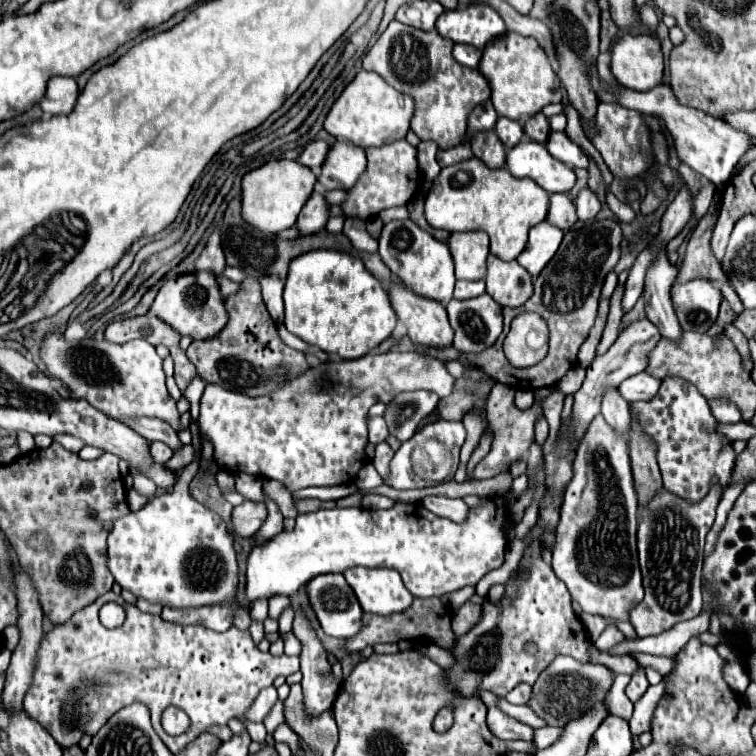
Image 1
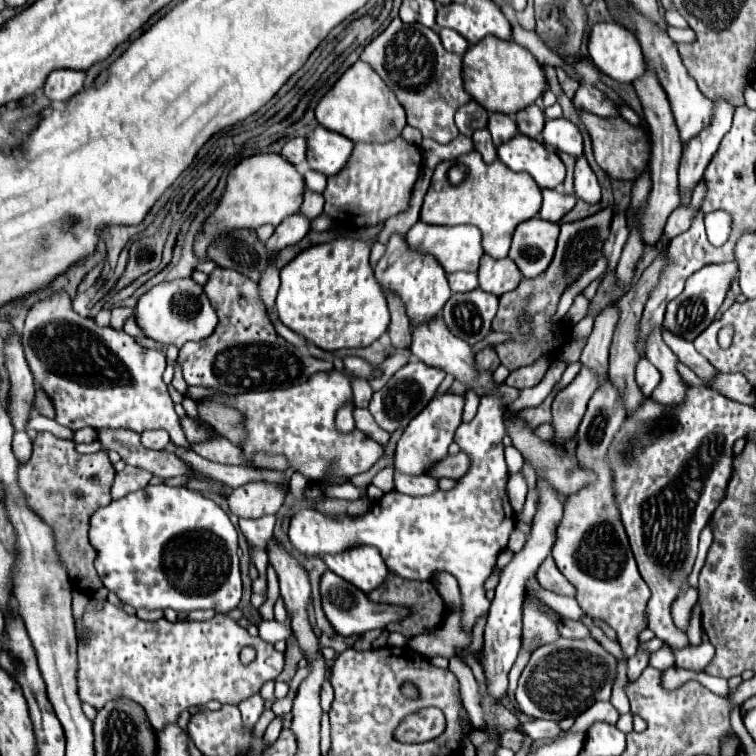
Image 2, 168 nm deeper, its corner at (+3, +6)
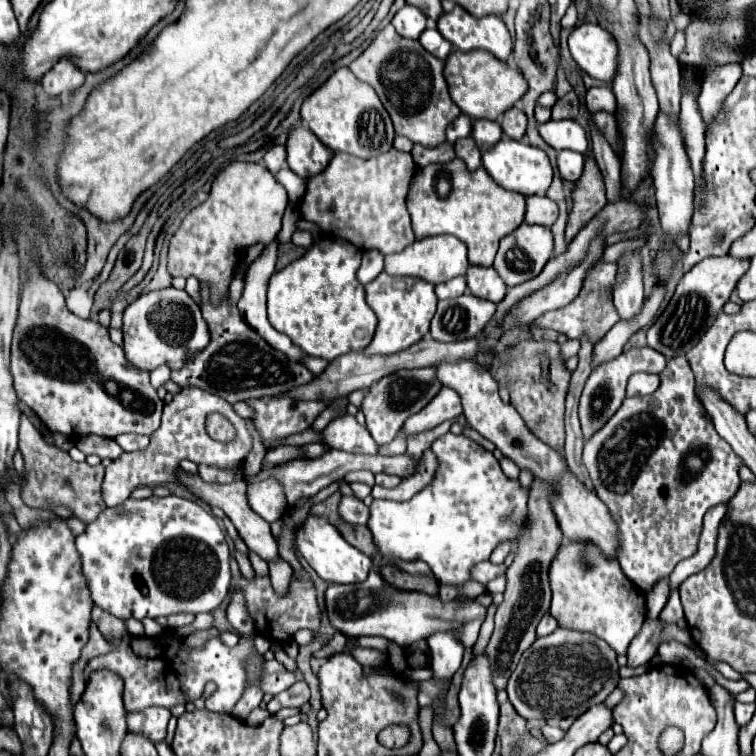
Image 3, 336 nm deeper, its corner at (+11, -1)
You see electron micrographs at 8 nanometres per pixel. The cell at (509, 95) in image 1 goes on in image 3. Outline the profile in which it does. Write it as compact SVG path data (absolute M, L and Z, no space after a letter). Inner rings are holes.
M450 52L450 56L444 60L444 78L452 102L470 118L498 120L528 90L526 80L516 68L488 56L488 52Z

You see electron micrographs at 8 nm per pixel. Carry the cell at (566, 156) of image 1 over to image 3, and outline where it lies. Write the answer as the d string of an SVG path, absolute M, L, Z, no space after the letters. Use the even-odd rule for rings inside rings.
M550 120L546 124L540 124L540 136L554 148L554 150L576 150L586 152L588 150L588 136L586 130L576 120Z

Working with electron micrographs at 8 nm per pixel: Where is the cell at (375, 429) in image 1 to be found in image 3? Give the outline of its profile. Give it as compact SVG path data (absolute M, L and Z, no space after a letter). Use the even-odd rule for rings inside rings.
M344 414L336 420L332 420L322 432L308 428L308 430L292 434L284 440L284 444L290 444L290 446L304 446L310 442L324 442L330 448L344 450L344 452L378 454L378 444L372 440L366 426L358 424L356 418L350 414Z

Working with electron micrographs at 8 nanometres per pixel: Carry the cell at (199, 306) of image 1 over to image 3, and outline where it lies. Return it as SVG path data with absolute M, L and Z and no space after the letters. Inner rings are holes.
M172 286L136 298L124 310L122 336L126 360L144 372L152 372L162 364L166 364L170 370L178 370L182 364L186 364L188 354L202 352L210 340L200 306L184 290L176 290Z

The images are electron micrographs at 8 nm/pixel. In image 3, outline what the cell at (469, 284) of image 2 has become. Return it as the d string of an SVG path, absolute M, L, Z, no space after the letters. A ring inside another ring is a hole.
M456 276L456 278L450 278L448 282L436 284L436 296L440 300L444 300L444 298L456 298L456 296L462 296L464 292L466 292L466 280L464 280L464 276Z

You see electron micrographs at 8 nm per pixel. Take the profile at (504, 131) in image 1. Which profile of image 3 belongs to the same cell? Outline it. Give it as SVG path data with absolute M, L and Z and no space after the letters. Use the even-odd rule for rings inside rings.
M474 120L472 122L472 138L476 140L480 152L486 152L502 138L502 128L494 120Z

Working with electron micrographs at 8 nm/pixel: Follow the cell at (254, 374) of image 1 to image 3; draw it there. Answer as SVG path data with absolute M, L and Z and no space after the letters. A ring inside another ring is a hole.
M200 286L202 294L202 316L210 330L210 344L194 354L178 372L172 372L172 380L180 386L196 386L208 390L212 394L222 396L226 402L234 404L250 398L272 398L300 384L308 384L312 380L312 372L304 364L292 364L282 352L276 352L266 340L258 336L256 330L248 328L246 320L240 316L236 306L228 304L228 298L222 300L220 308L212 308L208 304L208 288Z

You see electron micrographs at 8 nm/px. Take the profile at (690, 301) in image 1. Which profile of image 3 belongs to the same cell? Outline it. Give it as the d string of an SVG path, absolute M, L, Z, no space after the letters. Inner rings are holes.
M730 254L708 256L692 270L688 270L680 280L666 310L648 328L648 346L664 354L666 358L684 356L688 350L692 350L700 342L708 324L714 324L716 316L722 312L722 306L730 300L730 294L734 292L738 280L748 270L748 262L750 258L734 258Z

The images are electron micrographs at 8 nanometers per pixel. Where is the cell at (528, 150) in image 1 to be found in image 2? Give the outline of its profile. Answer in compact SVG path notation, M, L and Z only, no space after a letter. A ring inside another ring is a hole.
M522 133L498 147L498 159L512 171L526 171L542 189L558 187L566 177L566 167L544 143Z

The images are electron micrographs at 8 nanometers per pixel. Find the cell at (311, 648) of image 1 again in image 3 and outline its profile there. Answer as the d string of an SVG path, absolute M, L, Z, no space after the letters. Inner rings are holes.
M180 472L178 476L180 476L180 486L188 488L194 496L202 498L204 502L208 502L212 506L218 506L232 520L240 538L246 542L246 546L250 550L254 550L266 562L278 558L278 548L276 548L276 540L270 532L270 524L266 520L260 520L260 516L256 516L256 512L252 512L252 508L248 504L248 498L246 498L246 482L244 480L236 480L236 482L230 482L230 484L206 484L206 482L202 482L200 476L188 476L186 472Z

